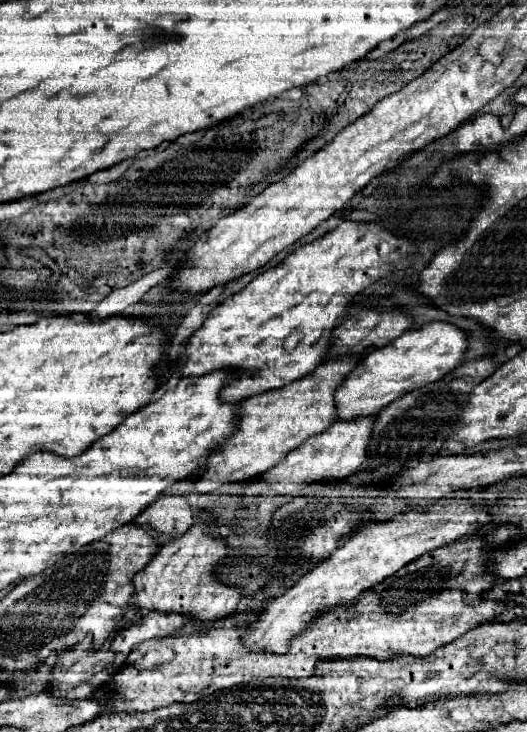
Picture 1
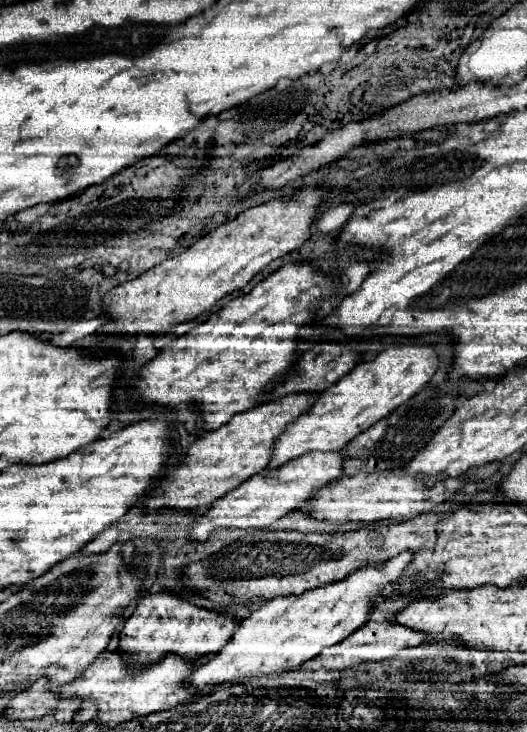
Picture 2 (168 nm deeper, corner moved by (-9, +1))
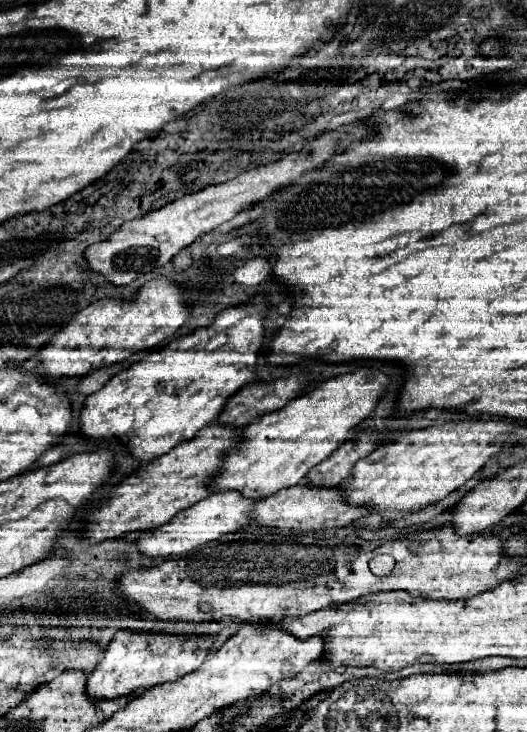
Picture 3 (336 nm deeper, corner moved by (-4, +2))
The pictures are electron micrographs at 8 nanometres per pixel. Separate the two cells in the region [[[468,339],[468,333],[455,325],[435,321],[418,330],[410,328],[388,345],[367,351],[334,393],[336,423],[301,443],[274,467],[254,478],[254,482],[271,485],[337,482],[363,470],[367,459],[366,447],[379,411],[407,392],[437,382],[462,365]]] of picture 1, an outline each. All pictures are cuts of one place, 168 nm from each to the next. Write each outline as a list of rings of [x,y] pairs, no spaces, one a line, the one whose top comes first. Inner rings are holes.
[[[435,321],[418,330],[410,328],[388,345],[367,351],[334,393],[334,402],[337,404],[336,421],[374,417],[407,392],[439,381],[462,365],[468,339],[468,333],[457,329],[455,325]]]
[[[376,416],[356,418],[351,421],[336,421],[323,433],[313,435],[306,442],[301,443],[274,467],[254,478],[254,482],[271,485],[287,485],[288,483],[309,485],[326,481],[337,482],[348,478],[365,468],[366,447],[371,440],[375,420]]]

